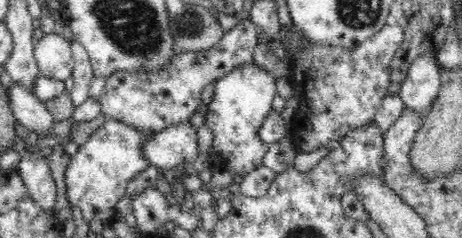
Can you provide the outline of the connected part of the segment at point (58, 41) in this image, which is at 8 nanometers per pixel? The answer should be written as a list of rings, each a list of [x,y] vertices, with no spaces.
[[[54,32],[44,34],[35,45],[34,57],[40,75],[48,78],[64,81],[74,70],[71,42]]]

